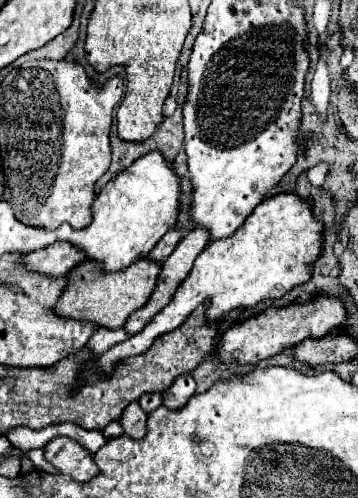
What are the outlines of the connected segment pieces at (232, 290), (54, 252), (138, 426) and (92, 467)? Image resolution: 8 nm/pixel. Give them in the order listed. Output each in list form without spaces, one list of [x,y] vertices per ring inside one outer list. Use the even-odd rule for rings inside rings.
[[[294,191],[276,193],[264,199],[244,221],[244,225],[230,235],[230,239],[210,241],[206,245],[206,249],[196,257],[190,275],[178,287],[172,303],[166,305],[164,311],[152,319],[152,323],[148,323],[128,341],[102,353],[90,367],[96,367],[102,375],[112,373],[118,361],[144,353],[152,347],[156,337],[180,327],[206,299],[210,299],[208,321],[222,321],[228,319],[238,307],[248,309],[262,299],[282,297],[286,291],[306,283],[312,277],[314,263],[322,253],[322,233],[324,223],[312,215],[312,201],[302,199]]]
[[[54,243],[44,251],[34,251],[32,255],[26,255],[24,261],[30,271],[38,271],[50,277],[64,277],[72,267],[84,261],[84,253],[80,253],[78,247],[72,247],[72,243]]]
[[[130,403],[120,417],[120,425],[124,427],[124,433],[134,439],[142,439],[146,435],[146,421],[148,421],[148,413],[142,411],[138,403]]]
[[[56,437],[48,441],[44,455],[60,473],[70,475],[76,481],[88,481],[96,473],[100,473],[98,465],[94,463],[94,455],[84,451],[80,443],[68,437]]]

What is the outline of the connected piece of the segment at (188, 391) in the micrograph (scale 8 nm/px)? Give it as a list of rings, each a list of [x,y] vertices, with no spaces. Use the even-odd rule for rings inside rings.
[[[186,373],[180,375],[174,381],[174,385],[162,393],[162,399],[168,409],[180,409],[194,393],[196,393],[196,381],[192,379],[190,373]]]

